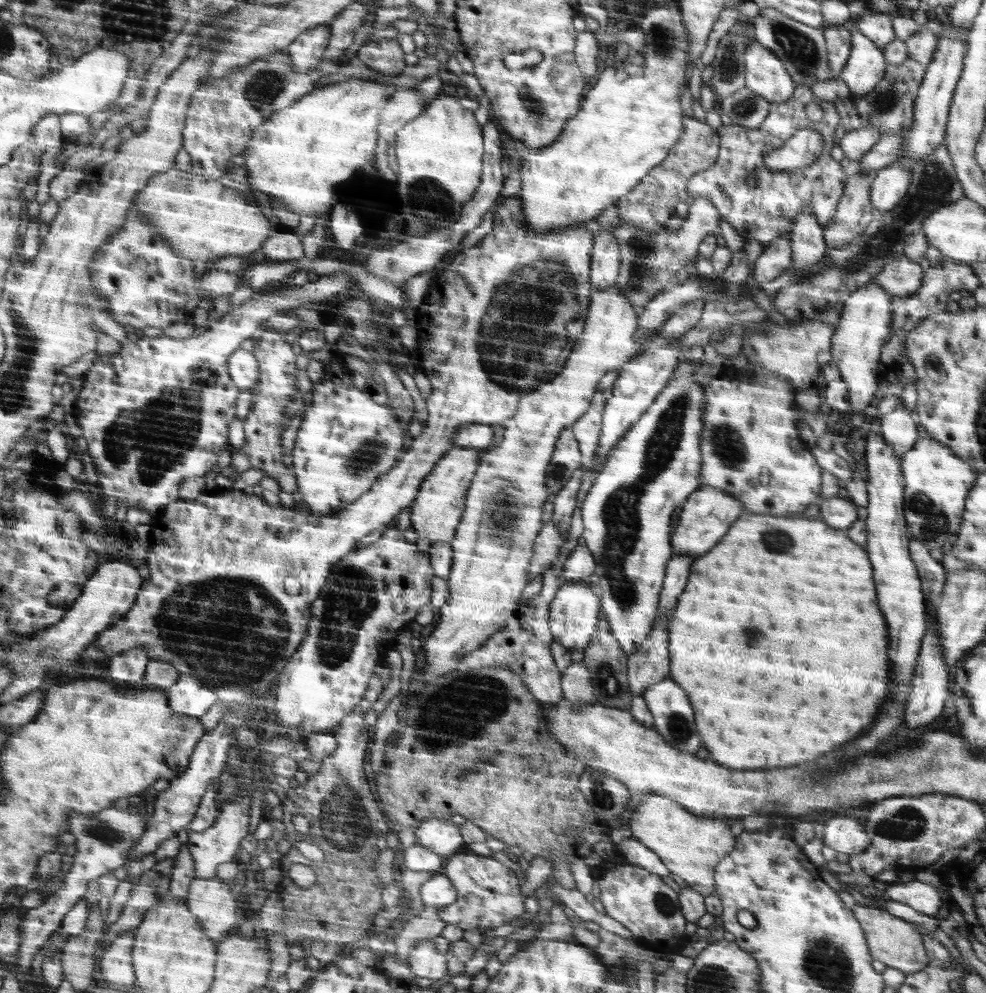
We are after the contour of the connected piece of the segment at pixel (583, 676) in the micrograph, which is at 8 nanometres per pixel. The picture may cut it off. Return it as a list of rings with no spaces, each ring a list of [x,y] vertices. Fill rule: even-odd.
[[[582,662],[573,663],[561,675],[563,698],[580,706],[590,706],[597,702],[590,684],[590,673]]]

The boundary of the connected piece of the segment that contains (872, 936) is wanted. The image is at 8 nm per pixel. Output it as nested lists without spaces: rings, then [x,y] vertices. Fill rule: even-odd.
[[[854,906],[854,914],[865,931],[865,936],[870,945],[870,952],[873,957],[880,962],[884,962],[887,967],[896,968],[904,974],[920,972],[929,966],[928,950],[922,946],[922,936],[920,932],[912,926],[912,923],[902,920],[881,909],[873,909],[864,906]]]

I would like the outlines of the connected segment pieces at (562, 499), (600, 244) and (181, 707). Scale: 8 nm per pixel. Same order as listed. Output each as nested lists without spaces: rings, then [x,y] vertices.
[[[581,467],[577,471],[574,471],[571,480],[566,483],[566,486],[562,490],[559,490],[554,498],[552,518],[557,530],[561,530],[561,532],[567,532],[570,529],[570,520],[572,512],[576,510],[576,498],[578,498],[578,490],[580,490],[583,473]]]
[[[601,230],[594,237],[592,290],[606,290],[617,282],[621,270],[621,246],[611,230]]]
[[[182,675],[167,691],[170,706],[183,715],[202,717],[220,702],[218,693],[196,676]]]

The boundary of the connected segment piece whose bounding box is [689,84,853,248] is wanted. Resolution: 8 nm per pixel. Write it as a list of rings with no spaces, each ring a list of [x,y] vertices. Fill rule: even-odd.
[[[796,86],[793,95],[784,102],[771,103],[769,113],[758,129],[746,129],[739,125],[722,126],[717,130],[717,135],[720,137],[720,155],[717,162],[713,164],[707,171],[702,171],[694,175],[689,183],[690,198],[706,197],[713,201],[713,204],[719,209],[721,216],[728,224],[731,224],[738,232],[745,242],[748,240],[756,240],[763,248],[768,247],[773,240],[776,240],[783,234],[786,238],[791,238],[791,230],[795,219],[803,208],[809,208],[811,212],[816,212],[817,220],[825,231],[825,227],[832,222],[836,210],[836,200],[842,196],[844,186],[853,178],[852,172],[844,172],[840,168],[840,164],[836,160],[832,160],[830,152],[832,144],[834,144],[834,130],[839,124],[839,116],[836,110],[832,108],[832,103],[826,103],[823,99],[819,99],[812,93],[810,87]],[[815,102],[820,104],[822,108],[826,107],[826,117],[830,120],[828,122],[828,138],[824,138],[824,150],[822,155],[812,163],[810,166],[803,166],[802,168],[793,168],[792,171],[770,171],[768,165],[765,164],[765,158],[784,146],[788,139],[790,139],[798,130],[802,128],[812,129],[812,122],[806,118],[805,108],[806,104]],[[752,174],[756,175],[756,184],[751,188],[746,184],[746,178]]]

